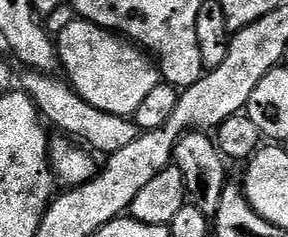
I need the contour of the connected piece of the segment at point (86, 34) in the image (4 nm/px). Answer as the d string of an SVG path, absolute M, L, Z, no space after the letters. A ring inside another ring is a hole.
M73 20L57 34L57 46L59 63L71 88L101 111L131 117L149 91L161 84L156 62L142 48L91 21Z

